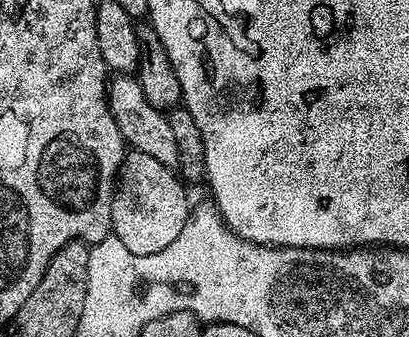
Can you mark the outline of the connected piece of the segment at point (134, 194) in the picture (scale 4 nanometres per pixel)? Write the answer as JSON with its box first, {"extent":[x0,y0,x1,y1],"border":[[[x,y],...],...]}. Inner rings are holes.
{"extent":[112,150,191,255],"border":[[[129,150],[118,174],[118,182],[112,196],[112,233],[134,255],[152,255],[174,243],[185,227],[191,212],[191,200],[185,191],[183,180],[173,171],[151,158],[145,152]]]}

